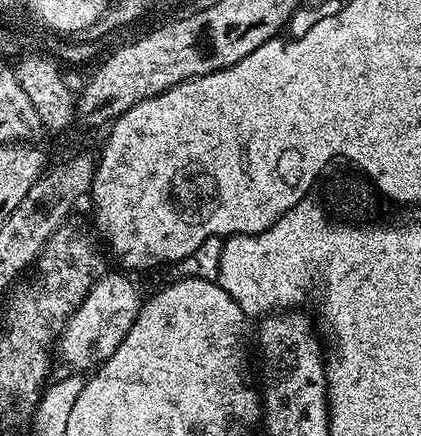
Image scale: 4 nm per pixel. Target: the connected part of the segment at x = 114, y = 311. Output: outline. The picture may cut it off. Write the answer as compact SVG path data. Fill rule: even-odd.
M111 273L101 275L100 280L90 289L90 293L87 294L79 309L64 324L64 328L58 337L58 353L60 347L63 359L72 366L69 368L76 371L88 371L109 359L137 319L141 302L141 295L139 296L136 293L135 285L126 276L111 275Z

